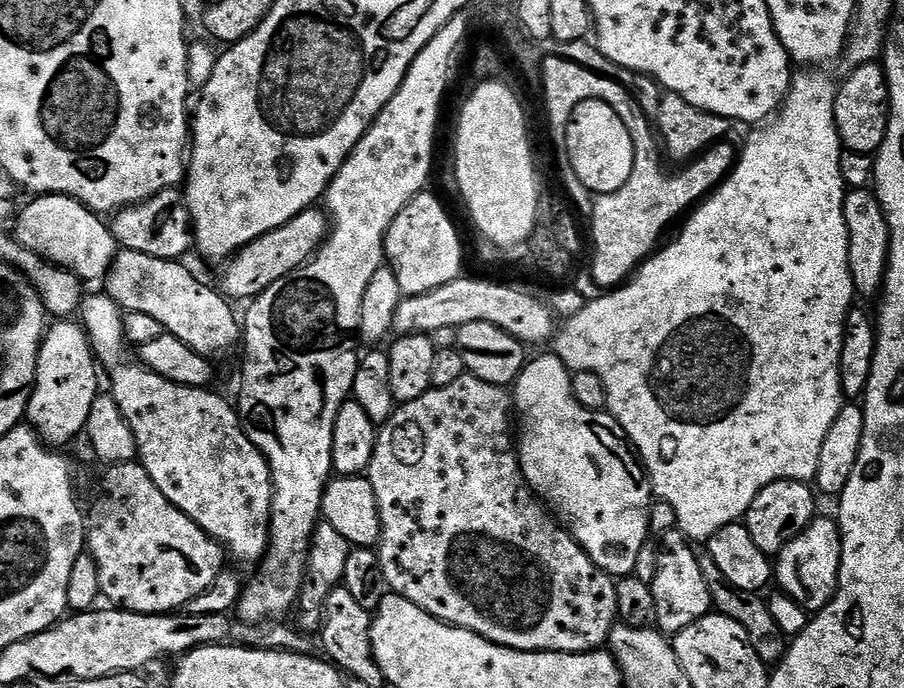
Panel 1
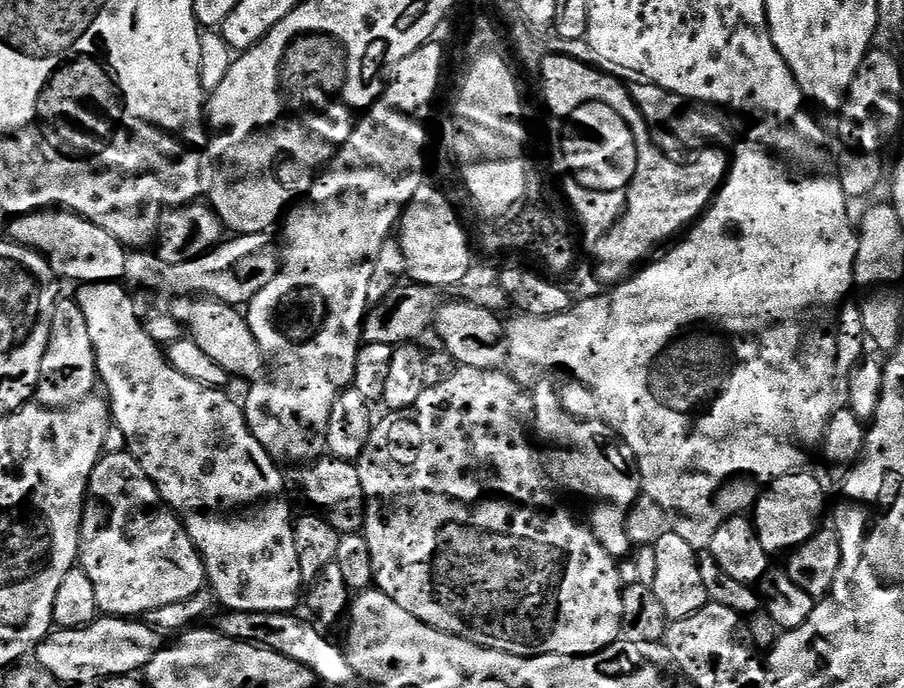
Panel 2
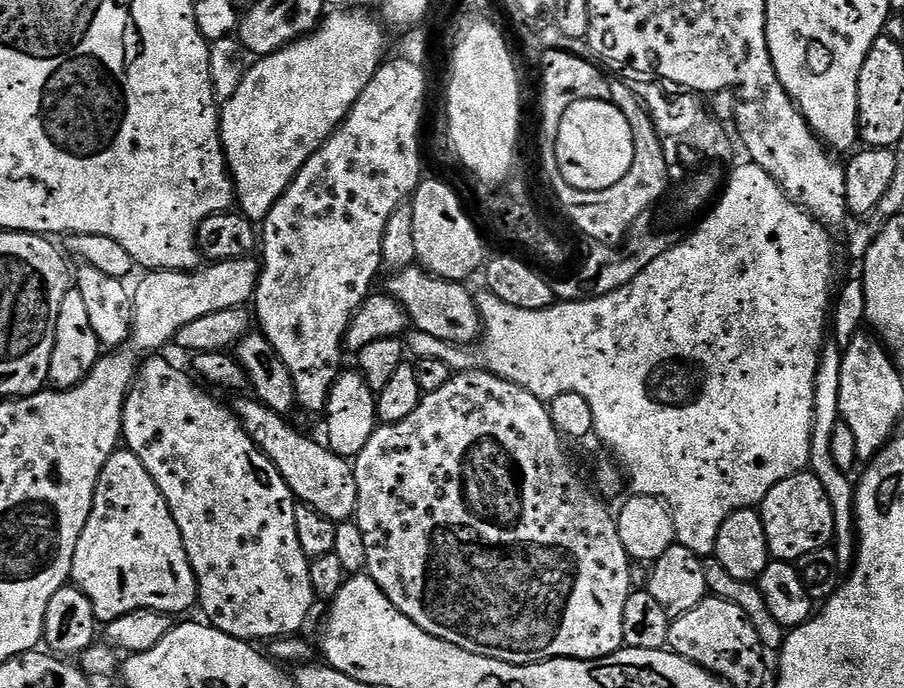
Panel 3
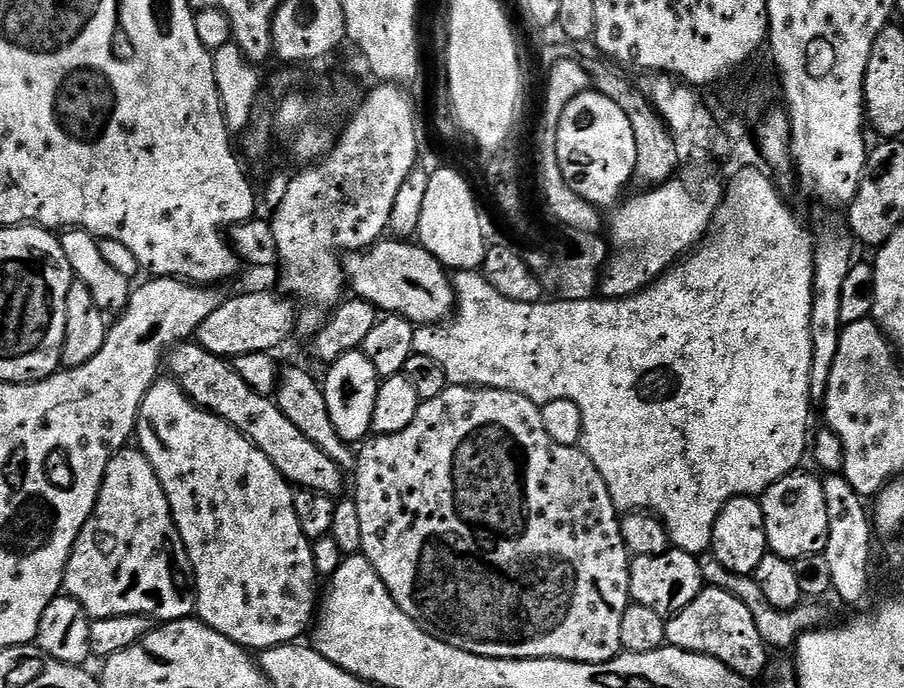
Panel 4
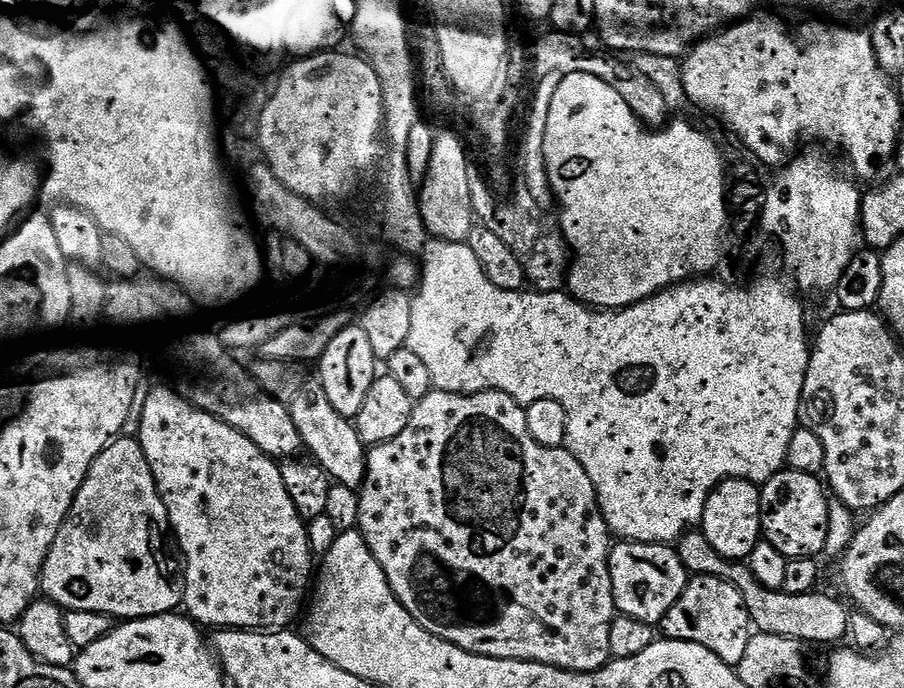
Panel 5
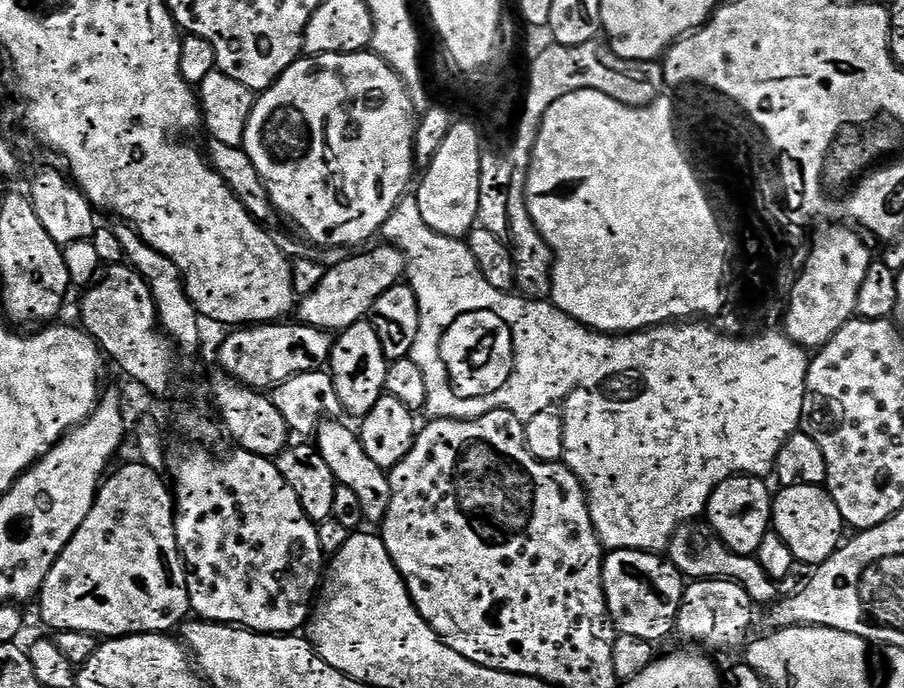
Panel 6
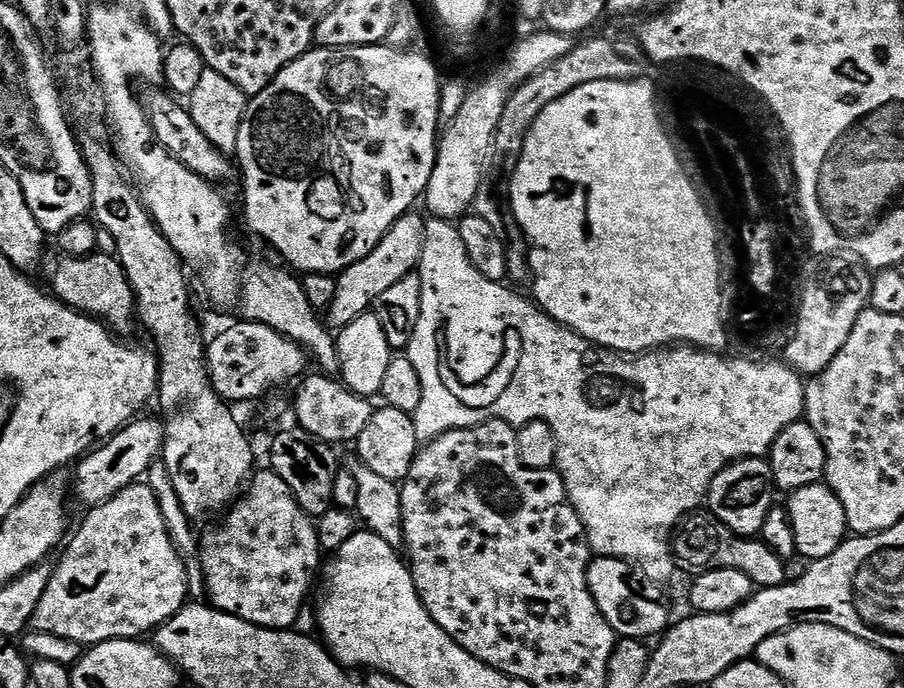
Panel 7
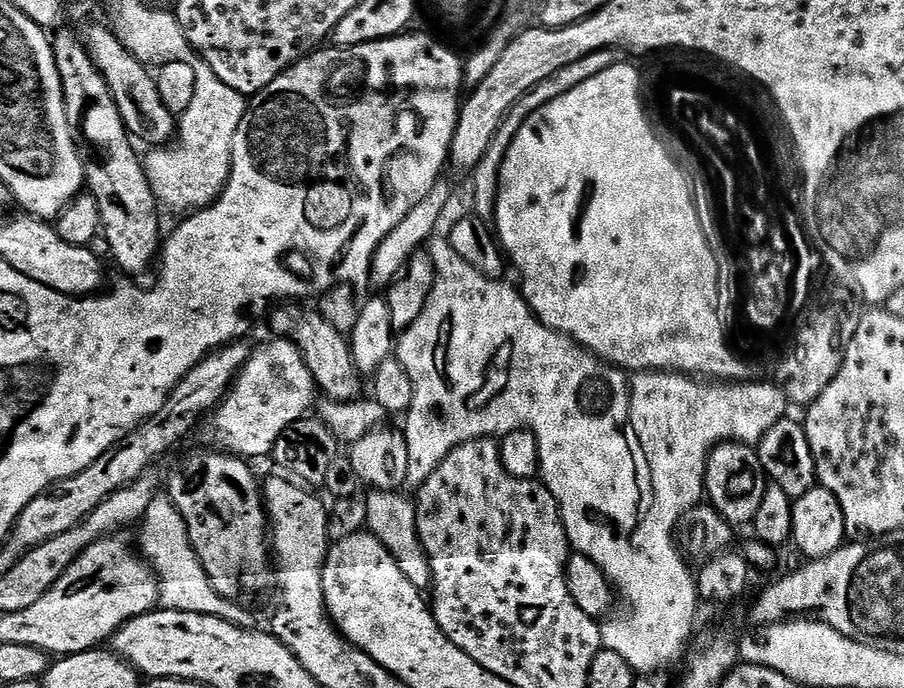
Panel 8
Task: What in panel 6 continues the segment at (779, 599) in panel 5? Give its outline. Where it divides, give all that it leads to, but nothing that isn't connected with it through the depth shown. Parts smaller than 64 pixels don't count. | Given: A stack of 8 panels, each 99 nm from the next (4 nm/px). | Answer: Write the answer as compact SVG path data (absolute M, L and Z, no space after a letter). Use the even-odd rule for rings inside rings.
M703 519L687 520L674 530L666 549L667 559L689 581L694 580L733 580L738 582L750 594L753 605L771 605L777 599L777 581L772 580L770 574L759 564L756 556L744 556L741 552L723 544L712 525Z

